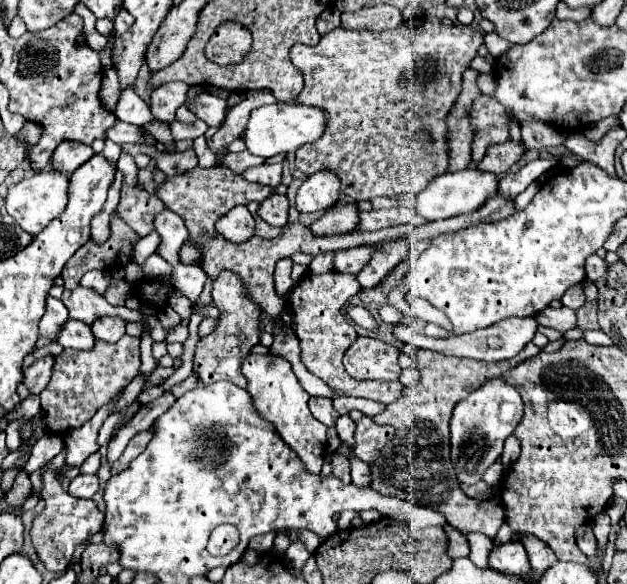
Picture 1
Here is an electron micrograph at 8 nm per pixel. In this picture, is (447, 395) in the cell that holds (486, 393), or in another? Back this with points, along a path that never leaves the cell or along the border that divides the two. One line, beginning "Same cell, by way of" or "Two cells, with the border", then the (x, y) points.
Two cells, with the border (452, 415), (458, 401), (464, 400), (472, 392), (472, 389), (478, 388), (478, 385), (482, 384), (482, 381), (487, 381), (490, 377), (496, 376)

